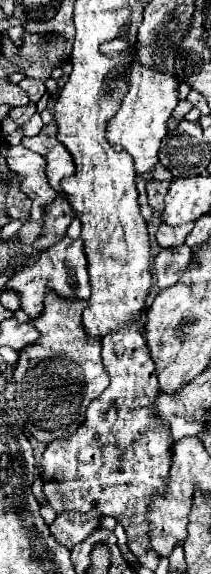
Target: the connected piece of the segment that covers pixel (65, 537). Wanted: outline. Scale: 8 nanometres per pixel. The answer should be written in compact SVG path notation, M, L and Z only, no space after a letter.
M63 511L57 515L57 519L51 523L51 533L55 539L71 549L73 545L81 543L93 529L99 525L99 513L77 513L77 511Z

